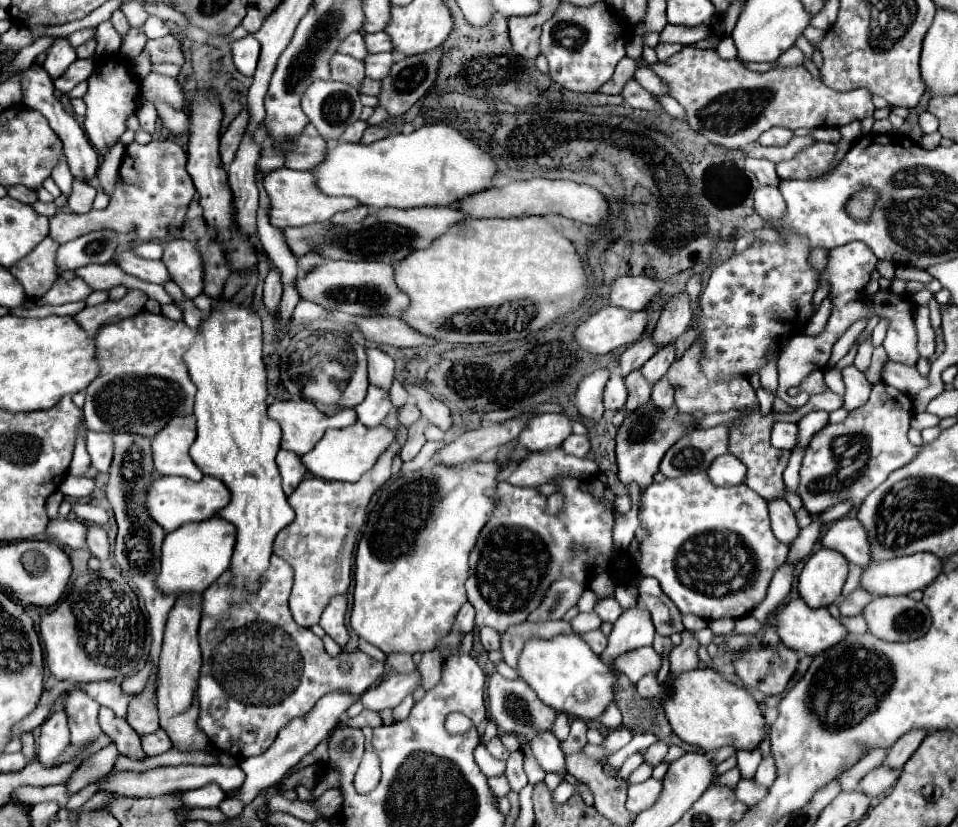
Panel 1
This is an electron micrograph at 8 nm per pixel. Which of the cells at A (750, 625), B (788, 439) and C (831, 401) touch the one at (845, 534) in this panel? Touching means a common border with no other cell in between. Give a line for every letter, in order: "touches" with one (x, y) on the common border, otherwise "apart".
A: apart
B: apart
C: apart

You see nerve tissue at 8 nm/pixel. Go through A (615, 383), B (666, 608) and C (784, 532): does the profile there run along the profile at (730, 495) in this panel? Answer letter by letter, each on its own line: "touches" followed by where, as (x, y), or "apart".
A: apart
B: touches (664, 593)
C: touches (772, 529)

